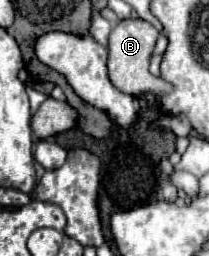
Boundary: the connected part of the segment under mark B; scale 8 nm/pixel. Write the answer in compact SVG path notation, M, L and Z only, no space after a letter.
M122 19L112 29L112 35L108 39L108 77L112 79L112 85L116 89L134 97L140 97L146 91L152 91L158 97L162 97L164 93L172 91L172 85L168 85L160 77L154 77L148 71L156 39L158 39L158 29L144 19Z

